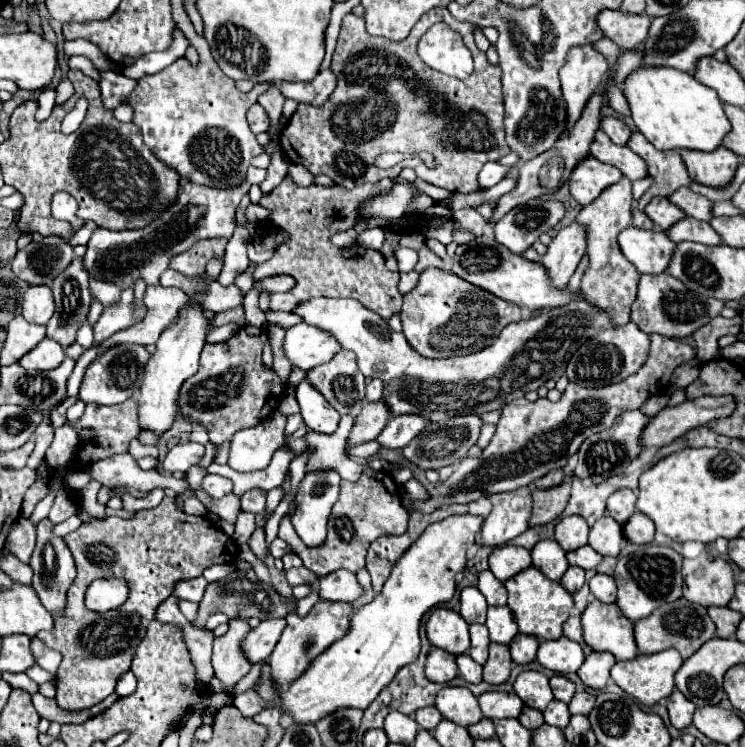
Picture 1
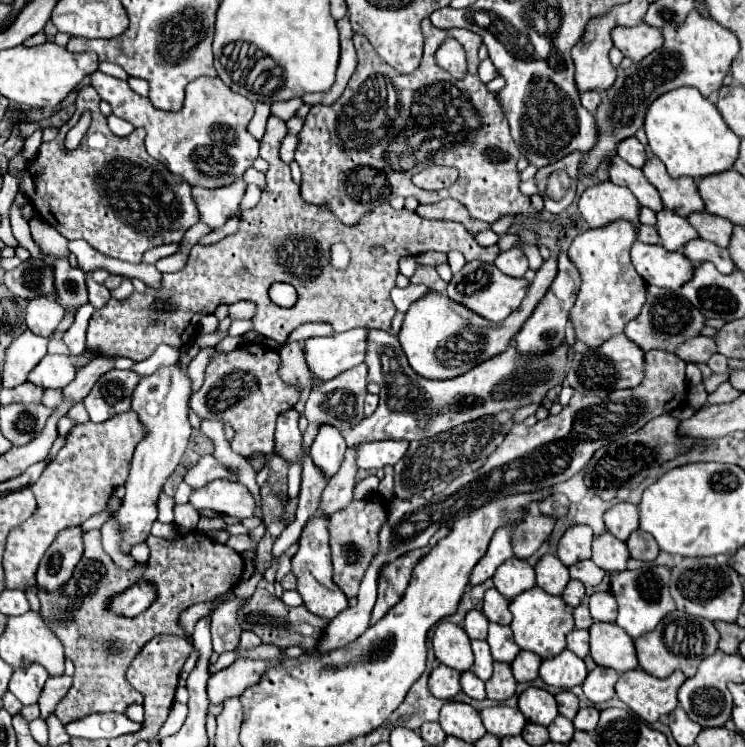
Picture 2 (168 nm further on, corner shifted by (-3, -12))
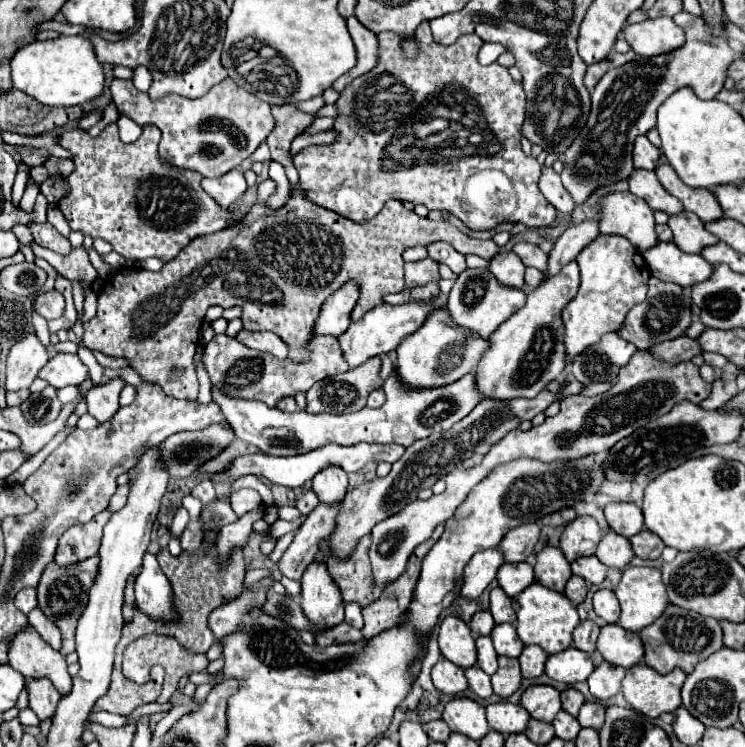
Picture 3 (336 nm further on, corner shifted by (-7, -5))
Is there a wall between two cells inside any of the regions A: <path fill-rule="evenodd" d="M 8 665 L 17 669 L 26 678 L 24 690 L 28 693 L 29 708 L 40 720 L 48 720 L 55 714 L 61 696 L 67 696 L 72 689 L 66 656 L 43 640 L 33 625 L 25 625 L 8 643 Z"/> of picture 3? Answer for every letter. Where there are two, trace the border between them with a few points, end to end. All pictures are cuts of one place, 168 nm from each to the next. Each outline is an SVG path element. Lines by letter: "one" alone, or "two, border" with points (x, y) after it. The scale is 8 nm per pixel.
A: two, border (26, 678), (45, 676), (62, 695)

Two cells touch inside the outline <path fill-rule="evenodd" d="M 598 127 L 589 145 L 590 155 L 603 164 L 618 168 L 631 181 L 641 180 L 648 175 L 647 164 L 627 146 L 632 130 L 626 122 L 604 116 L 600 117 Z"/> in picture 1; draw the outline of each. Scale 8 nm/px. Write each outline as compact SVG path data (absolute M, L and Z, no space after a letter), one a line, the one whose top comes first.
M612 116L600 117L598 127L614 144L627 145L629 137L632 134L632 130L630 130L630 126L626 122Z
M598 130L589 145L590 155L603 164L618 168L622 175L631 181L641 180L648 175L647 164L628 148L627 145L614 144L604 132Z

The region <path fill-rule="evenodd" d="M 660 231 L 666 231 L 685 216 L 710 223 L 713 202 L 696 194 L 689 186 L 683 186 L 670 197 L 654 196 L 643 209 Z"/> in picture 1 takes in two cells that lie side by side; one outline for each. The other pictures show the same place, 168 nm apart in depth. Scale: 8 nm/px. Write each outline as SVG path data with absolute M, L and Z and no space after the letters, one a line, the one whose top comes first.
M689 186L678 188L670 194L668 200L681 208L682 212L686 213L688 217L708 223L713 218L711 213L713 202L700 194L696 194Z
M654 196L650 199L643 211L660 231L666 231L666 229L686 216L681 208L668 200L668 197L662 196Z

